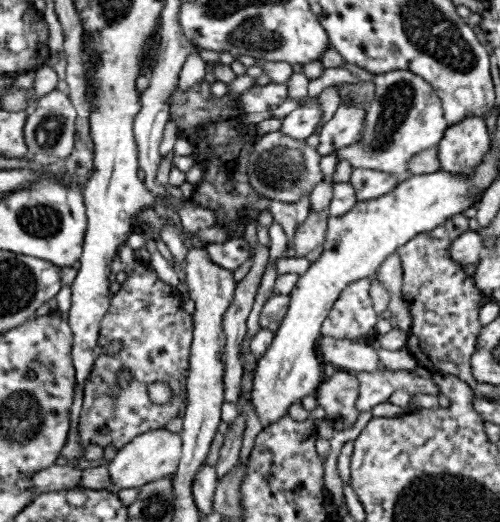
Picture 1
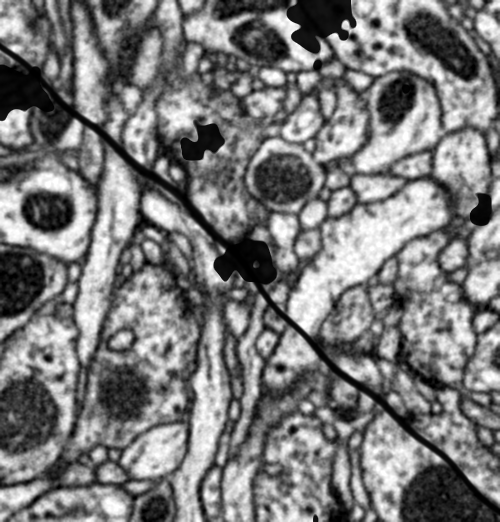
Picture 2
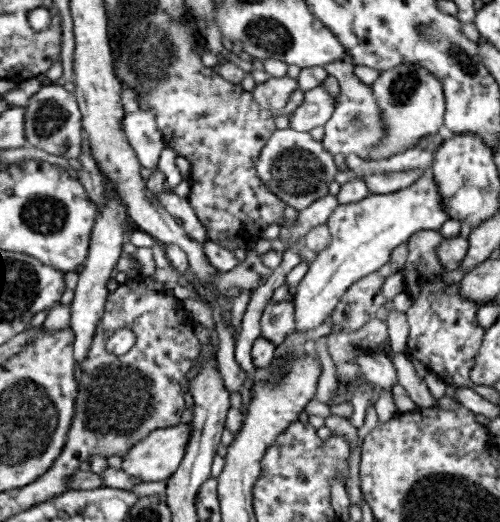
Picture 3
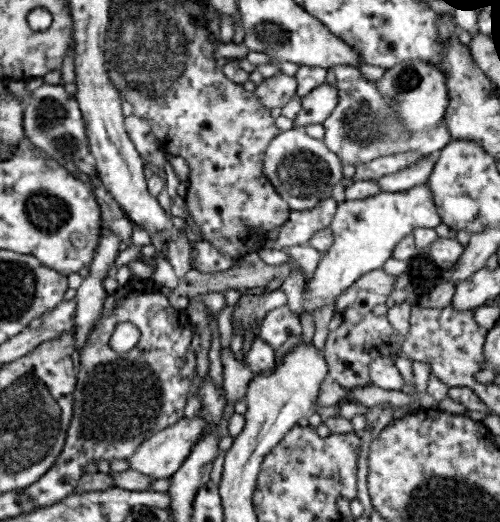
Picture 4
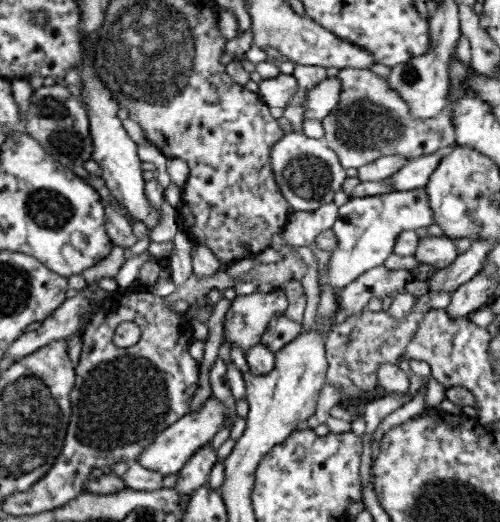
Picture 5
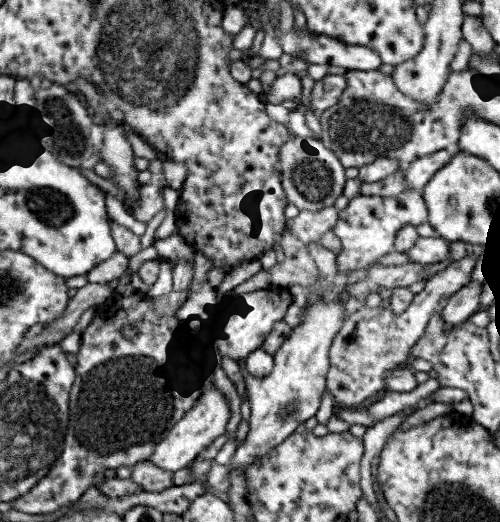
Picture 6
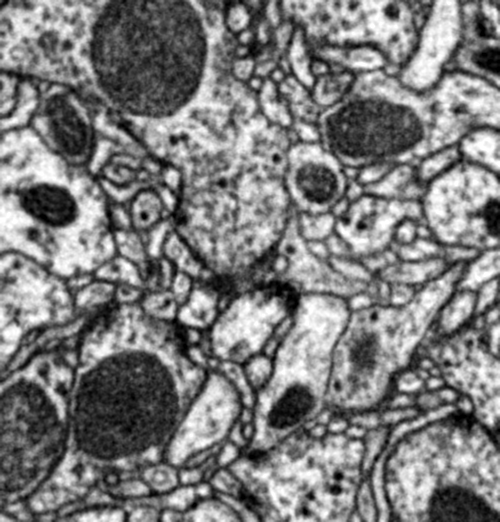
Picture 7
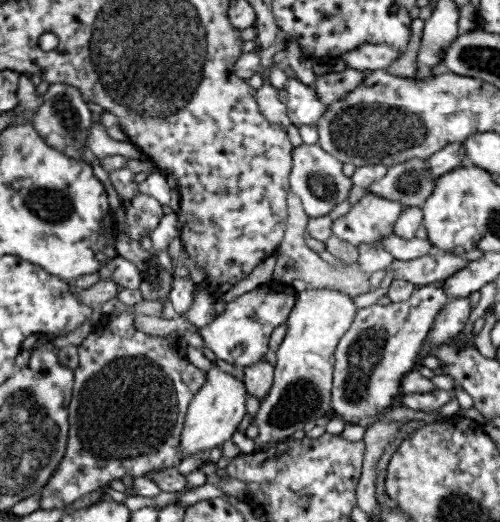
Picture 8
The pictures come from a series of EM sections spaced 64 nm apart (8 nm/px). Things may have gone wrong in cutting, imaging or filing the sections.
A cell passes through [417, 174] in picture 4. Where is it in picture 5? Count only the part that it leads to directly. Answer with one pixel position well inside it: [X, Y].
[415, 174]

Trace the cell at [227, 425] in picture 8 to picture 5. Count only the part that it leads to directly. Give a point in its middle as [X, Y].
[168, 454]

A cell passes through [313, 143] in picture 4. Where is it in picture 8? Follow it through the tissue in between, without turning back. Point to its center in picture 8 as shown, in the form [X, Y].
[317, 179]

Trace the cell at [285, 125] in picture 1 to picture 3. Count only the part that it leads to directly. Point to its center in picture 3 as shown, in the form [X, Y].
[318, 105]

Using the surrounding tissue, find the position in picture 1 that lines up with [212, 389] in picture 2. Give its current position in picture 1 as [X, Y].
[208, 394]

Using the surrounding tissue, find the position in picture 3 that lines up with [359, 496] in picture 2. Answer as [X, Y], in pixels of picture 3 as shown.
[354, 503]

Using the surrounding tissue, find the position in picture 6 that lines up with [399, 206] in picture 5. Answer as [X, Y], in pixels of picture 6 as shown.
[399, 206]

